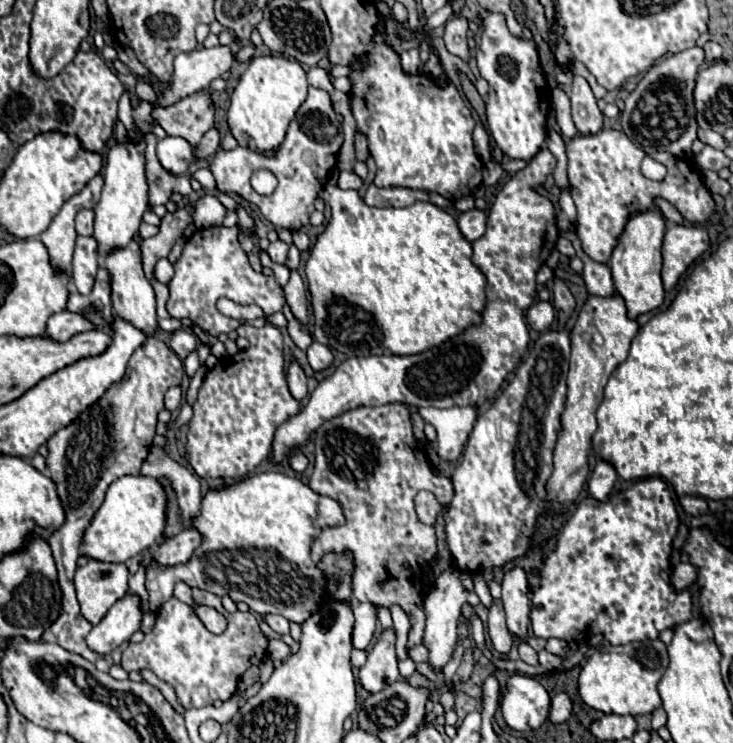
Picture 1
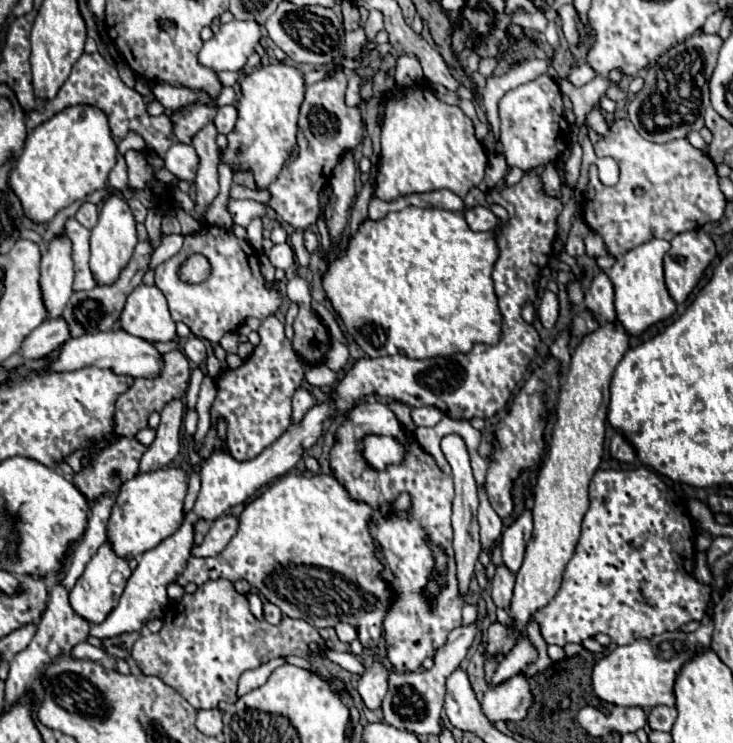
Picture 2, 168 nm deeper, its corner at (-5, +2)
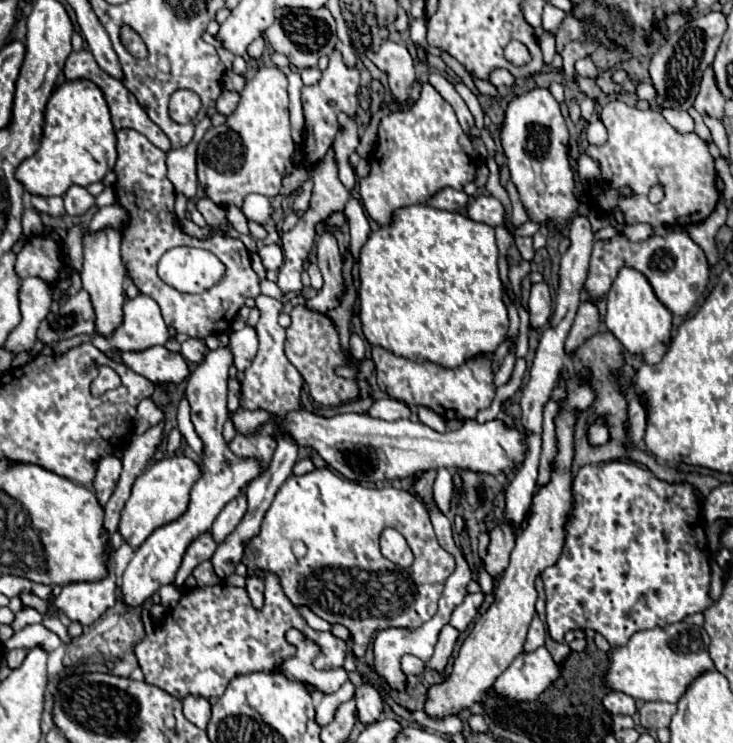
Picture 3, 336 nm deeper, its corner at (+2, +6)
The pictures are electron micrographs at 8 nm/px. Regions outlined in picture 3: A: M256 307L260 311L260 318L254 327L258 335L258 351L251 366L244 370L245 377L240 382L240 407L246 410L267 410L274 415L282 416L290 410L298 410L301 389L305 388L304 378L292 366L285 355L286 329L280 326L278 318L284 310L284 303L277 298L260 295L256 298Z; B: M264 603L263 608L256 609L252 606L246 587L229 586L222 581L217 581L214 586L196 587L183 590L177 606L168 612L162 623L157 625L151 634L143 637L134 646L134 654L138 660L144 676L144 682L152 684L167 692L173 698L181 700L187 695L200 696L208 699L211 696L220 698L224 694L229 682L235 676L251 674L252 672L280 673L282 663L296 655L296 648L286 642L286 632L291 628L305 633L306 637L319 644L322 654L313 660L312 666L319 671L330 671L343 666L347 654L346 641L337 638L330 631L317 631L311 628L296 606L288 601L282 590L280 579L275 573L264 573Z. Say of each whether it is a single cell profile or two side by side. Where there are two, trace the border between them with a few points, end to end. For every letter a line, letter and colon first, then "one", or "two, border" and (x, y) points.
A: one
B: one

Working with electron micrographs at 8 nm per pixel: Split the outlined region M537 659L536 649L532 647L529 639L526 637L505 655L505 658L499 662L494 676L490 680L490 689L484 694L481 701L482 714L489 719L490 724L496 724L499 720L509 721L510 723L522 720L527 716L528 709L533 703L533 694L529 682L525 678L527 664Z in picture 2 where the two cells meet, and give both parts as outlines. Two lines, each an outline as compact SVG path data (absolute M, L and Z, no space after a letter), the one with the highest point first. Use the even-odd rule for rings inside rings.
M526 637L505 655L505 658L499 662L494 676L490 680L490 687L500 686L500 684L513 678L515 674L525 673L527 664L537 659L536 649L532 647L529 639Z
M525 673L515 674L500 686L490 687L484 694L481 710L490 724L494 725L499 720L512 723L527 716L533 694L526 679Z

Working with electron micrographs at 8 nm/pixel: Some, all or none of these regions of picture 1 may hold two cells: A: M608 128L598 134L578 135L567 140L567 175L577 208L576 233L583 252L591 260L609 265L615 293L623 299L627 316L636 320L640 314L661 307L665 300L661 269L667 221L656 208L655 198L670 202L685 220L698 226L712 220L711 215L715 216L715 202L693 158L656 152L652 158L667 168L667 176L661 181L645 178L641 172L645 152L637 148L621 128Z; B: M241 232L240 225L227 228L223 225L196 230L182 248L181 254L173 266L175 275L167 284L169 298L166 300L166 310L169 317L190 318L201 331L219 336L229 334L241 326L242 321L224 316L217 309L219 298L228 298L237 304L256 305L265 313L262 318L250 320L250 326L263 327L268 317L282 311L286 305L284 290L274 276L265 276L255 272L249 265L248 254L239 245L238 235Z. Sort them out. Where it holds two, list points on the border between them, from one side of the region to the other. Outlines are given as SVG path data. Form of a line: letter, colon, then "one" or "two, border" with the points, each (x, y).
A: two, border (656, 208), (636, 213), (626, 222), (617, 243), (612, 249), (608, 264)
B: one

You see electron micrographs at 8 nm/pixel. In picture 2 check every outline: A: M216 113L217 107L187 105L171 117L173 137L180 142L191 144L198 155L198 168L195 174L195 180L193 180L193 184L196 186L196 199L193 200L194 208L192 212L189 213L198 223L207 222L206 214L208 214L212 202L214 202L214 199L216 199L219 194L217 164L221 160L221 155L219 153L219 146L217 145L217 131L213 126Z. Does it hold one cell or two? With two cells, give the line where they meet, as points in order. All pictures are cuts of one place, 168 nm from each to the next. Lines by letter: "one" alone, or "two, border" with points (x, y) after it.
A: two, border (212, 123), (206, 123), (190, 139), (191, 143)

